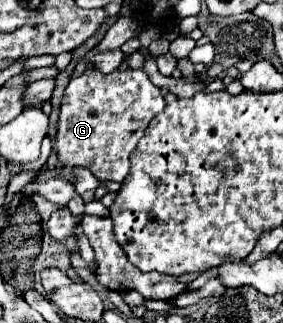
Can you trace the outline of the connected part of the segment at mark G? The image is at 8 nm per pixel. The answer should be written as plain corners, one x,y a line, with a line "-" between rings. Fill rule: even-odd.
143,69
113,71
103,75
101,71
83,73
71,79
63,101
57,123
55,149
63,165
63,177
71,179
75,165
87,167
101,181
119,181
129,173
129,153
135,149
145,127
157,113
165,109
163,95
155,87

